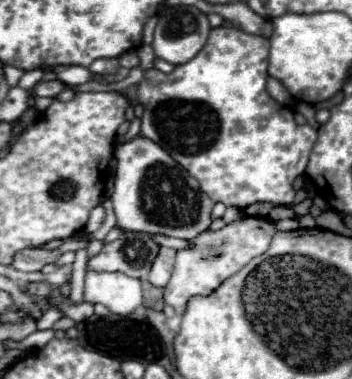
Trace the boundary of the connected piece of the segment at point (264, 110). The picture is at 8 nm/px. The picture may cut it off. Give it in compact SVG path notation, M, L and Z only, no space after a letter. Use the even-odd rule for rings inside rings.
M214 28L206 46L186 64L174 66L170 74L148 68L138 84L138 102L144 106L140 136L154 140L188 174L200 182L200 190L214 202L246 208L256 202L290 206L294 202L294 180L304 174L316 130L310 124L298 126L292 110L280 106L266 92L268 38L246 34L240 28Z

